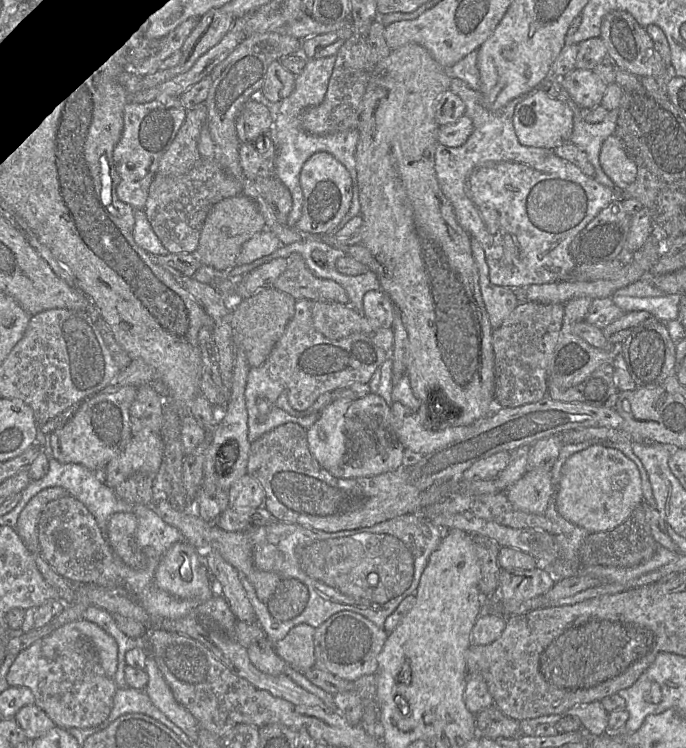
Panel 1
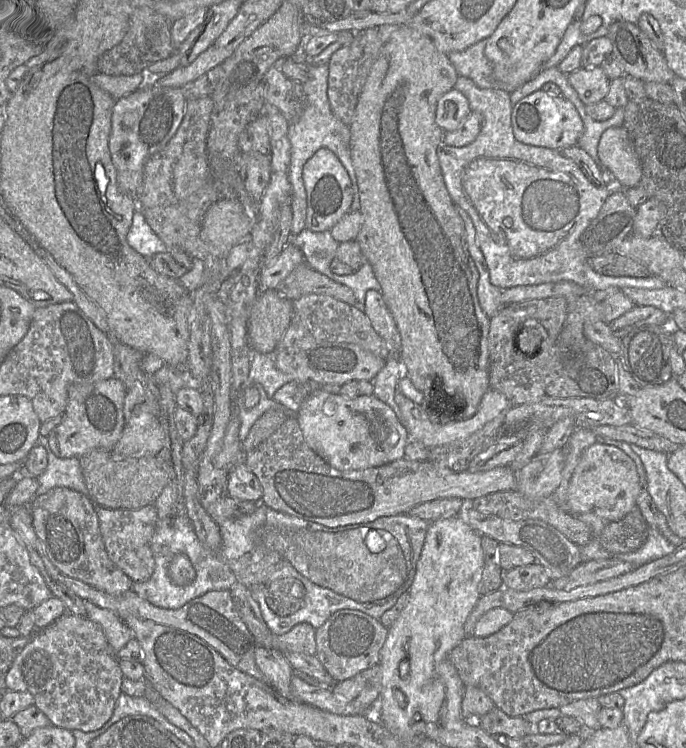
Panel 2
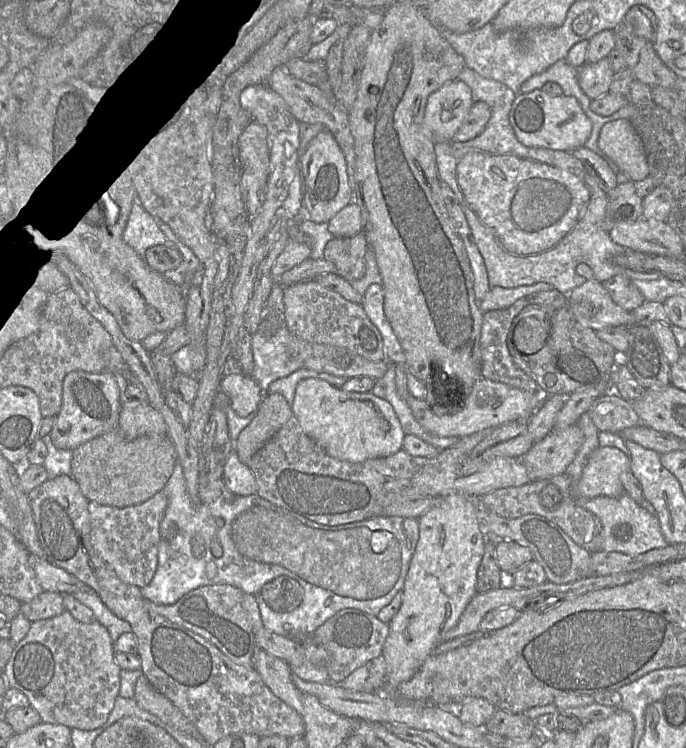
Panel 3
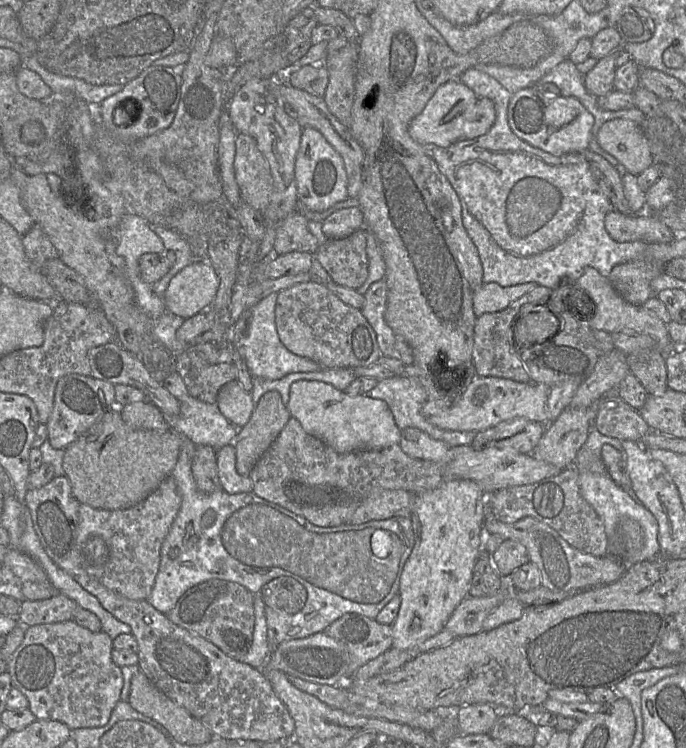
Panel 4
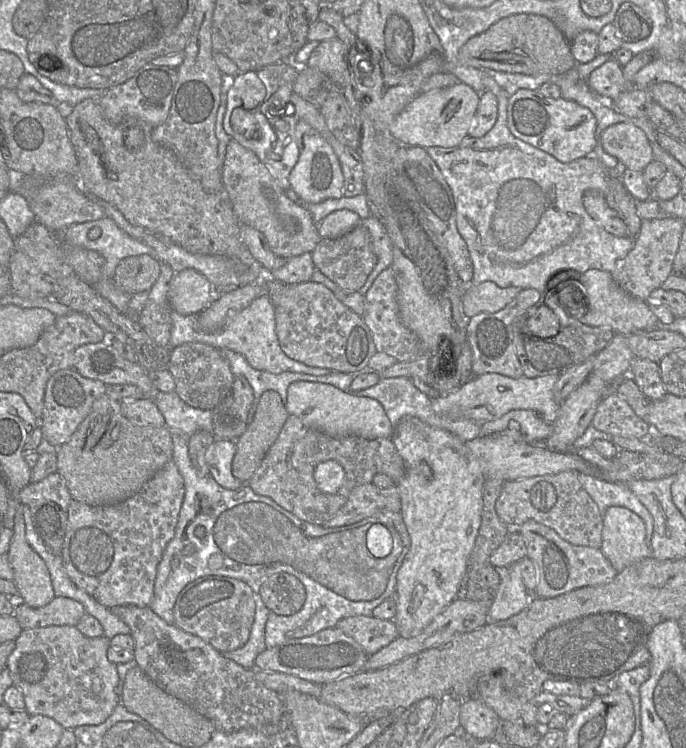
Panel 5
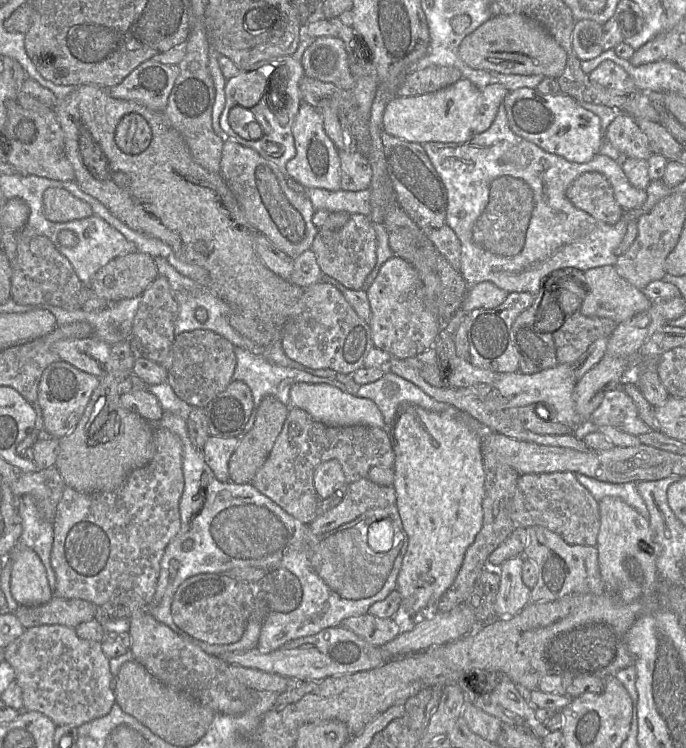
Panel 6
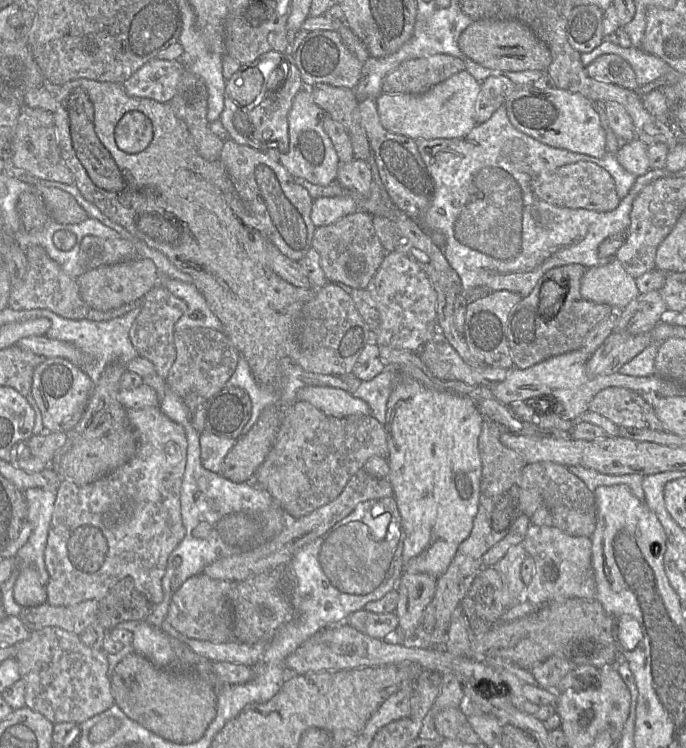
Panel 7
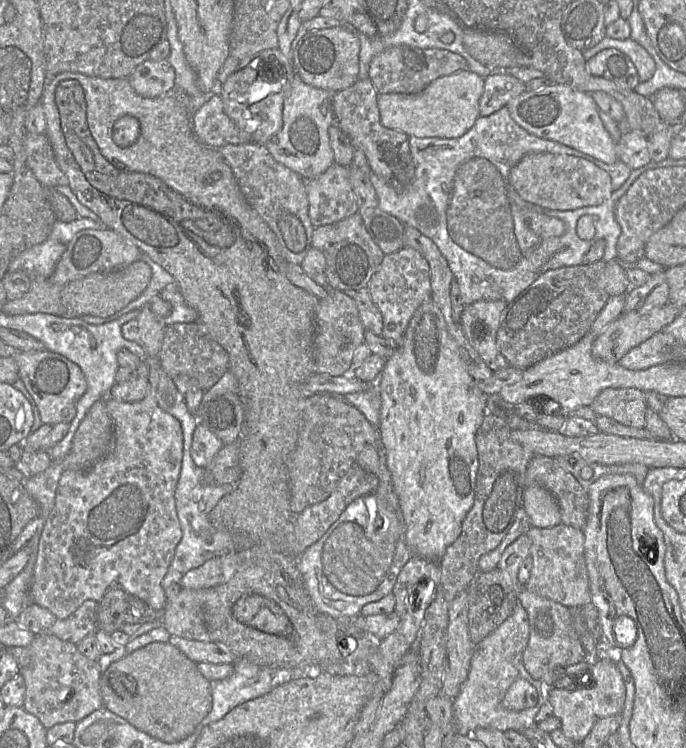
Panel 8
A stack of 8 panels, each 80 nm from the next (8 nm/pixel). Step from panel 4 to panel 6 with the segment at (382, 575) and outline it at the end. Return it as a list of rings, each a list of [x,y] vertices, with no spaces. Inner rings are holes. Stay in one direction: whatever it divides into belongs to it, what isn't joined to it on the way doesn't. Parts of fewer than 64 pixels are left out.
[[[163,412],[158,424],[179,437],[183,447],[184,476],[184,489],[179,503],[180,530],[164,550],[156,592],[148,605],[149,612],[158,622],[178,634],[179,627],[172,619],[171,606],[177,589],[187,578],[204,573],[224,574],[234,568],[256,567],[269,571],[285,568],[297,576],[304,590],[304,598],[298,601],[297,609],[291,613],[268,613],[262,625],[257,648],[263,653],[270,653],[290,641],[313,636],[326,628],[342,626],[350,617],[369,613],[373,603],[384,600],[397,588],[398,574],[408,546],[407,534],[403,529],[397,505],[371,509],[355,520],[339,526],[346,527],[344,529],[336,528],[315,534],[309,524],[287,513],[252,483],[220,482],[205,463],[203,451],[192,444],[184,418]]]

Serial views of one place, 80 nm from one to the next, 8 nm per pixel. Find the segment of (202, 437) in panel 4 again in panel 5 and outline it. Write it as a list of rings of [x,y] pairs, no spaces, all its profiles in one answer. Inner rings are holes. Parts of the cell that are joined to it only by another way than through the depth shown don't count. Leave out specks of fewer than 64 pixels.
[[[158,391],[153,400],[162,413],[165,426],[171,434],[189,437],[201,430],[212,434],[211,410],[202,410],[188,405],[176,392]]]

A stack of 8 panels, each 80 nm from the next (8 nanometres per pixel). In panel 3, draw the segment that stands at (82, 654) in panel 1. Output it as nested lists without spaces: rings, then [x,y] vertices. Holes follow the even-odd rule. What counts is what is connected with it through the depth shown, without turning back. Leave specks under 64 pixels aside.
[[[66,610],[59,616],[32,623],[28,634],[15,646],[7,663],[4,675],[2,676],[6,678],[9,688],[15,688],[21,691],[28,698],[30,706],[39,713],[43,723],[61,724],[70,729],[95,730],[104,725],[114,708],[115,701],[119,696],[120,691],[121,671],[122,669],[114,659],[113,642],[108,630],[96,620],[88,624],[81,623],[74,619],[71,613]]]

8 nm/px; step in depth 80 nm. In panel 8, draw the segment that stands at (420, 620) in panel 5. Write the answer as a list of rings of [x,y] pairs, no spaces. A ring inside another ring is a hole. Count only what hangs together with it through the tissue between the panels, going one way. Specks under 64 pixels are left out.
[[[432,299],[424,302],[412,316],[400,344],[394,353],[385,361],[385,365],[376,381],[381,395],[380,412],[380,446],[385,451],[386,464],[391,474],[394,491],[398,497],[405,524],[406,544],[412,555],[438,561],[446,549],[460,535],[462,522],[474,503],[476,475],[479,467],[475,437],[485,415],[488,413],[488,396],[477,386],[477,383],[466,369],[457,345],[450,336],[442,312]]]

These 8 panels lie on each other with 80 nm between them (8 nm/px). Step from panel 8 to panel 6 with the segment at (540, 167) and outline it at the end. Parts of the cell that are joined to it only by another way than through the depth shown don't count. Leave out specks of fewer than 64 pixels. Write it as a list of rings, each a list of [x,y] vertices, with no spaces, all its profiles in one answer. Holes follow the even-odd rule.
[[[583,173],[568,187],[566,196],[575,207],[606,224],[616,224],[623,216],[610,182],[601,173]]]

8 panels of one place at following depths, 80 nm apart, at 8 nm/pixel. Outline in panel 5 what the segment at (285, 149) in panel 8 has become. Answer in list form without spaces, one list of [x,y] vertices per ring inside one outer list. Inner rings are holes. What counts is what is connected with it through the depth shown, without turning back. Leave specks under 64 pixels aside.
[[[304,120],[297,121],[295,135],[299,158],[289,175],[290,187],[304,203],[319,203],[328,198],[342,197],[342,168],[330,144]]]

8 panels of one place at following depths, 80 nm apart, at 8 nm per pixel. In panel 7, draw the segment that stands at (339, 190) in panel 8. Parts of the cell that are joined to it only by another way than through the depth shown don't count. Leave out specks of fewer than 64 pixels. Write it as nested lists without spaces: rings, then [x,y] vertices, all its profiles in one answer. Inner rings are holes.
[[[350,195],[319,197],[313,200],[310,217],[316,227],[327,226],[357,210],[358,203]]]

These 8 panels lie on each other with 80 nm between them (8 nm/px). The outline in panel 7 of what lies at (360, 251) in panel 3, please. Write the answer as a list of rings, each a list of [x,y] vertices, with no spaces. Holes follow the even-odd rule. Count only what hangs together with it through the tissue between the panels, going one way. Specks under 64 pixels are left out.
[[[359,210],[330,225],[316,227],[312,248],[319,253],[320,266],[328,282],[340,282],[353,289],[367,288],[386,255],[375,232],[372,215]]]

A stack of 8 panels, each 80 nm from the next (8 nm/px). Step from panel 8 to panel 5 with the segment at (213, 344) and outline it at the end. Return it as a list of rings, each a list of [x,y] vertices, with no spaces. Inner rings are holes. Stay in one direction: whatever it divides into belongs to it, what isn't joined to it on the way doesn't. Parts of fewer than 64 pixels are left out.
[[[198,342],[171,350],[169,372],[175,381],[176,394],[188,405],[202,410],[212,410],[229,393],[235,378],[219,349]]]

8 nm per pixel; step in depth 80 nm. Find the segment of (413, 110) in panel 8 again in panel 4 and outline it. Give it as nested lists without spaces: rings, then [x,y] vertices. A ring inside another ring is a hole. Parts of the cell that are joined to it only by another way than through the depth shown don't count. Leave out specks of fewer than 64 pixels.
[[[450,80],[436,89],[423,111],[409,125],[410,136],[424,146],[448,147],[462,138],[466,124],[473,120],[478,97],[460,80]]]

